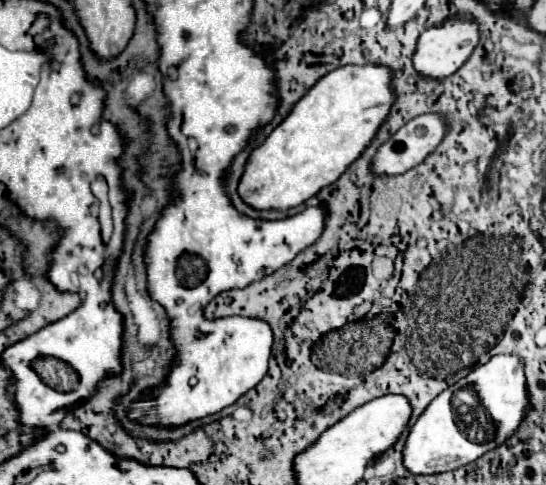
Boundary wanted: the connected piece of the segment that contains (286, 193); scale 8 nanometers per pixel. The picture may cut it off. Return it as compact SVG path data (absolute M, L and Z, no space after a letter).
M340 66L326 76L322 76L288 112L288 116L266 136L266 140L256 146L246 164L244 174L238 182L240 198L254 210L290 210L312 196L316 196L322 188L336 182L346 166L362 154L362 150L370 144L370 138L382 126L382 118L386 118L390 106L394 102L394 90L390 90L390 70L386 66Z

